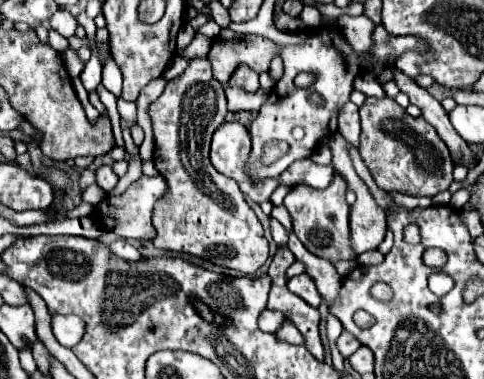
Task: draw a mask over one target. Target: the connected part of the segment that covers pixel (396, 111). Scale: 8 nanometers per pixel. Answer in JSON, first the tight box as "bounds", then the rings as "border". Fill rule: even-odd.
{"bounds":[359,98,453,196],"border":[[[367,98],[361,112],[359,152],[377,186],[385,192],[401,192],[409,196],[429,196],[447,190],[453,182],[453,160],[447,146],[427,120],[411,118],[395,98]]]}

